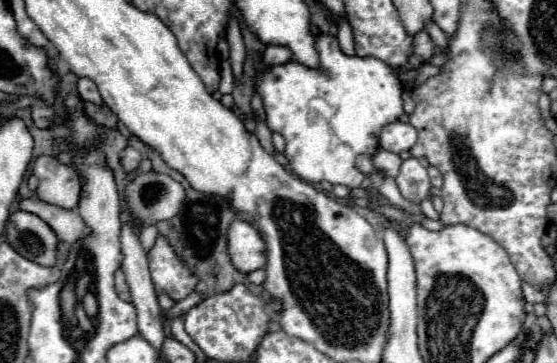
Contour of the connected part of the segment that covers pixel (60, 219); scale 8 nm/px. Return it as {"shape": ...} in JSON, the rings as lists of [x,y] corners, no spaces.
{"shape":[[[21,198],[19,208],[43,218],[53,228],[53,232],[61,236],[61,240],[65,240],[67,244],[73,244],[75,240],[83,240],[83,236],[91,234],[91,228],[83,224],[83,218],[79,216],[77,210],[55,208],[55,204],[43,204],[43,200],[35,200],[35,198]]]}

